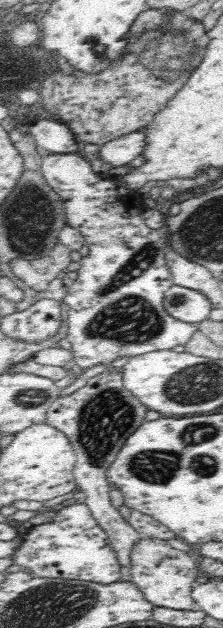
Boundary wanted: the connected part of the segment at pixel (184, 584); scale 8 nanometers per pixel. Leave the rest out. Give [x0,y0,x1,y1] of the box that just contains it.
[131,536,203,610]

